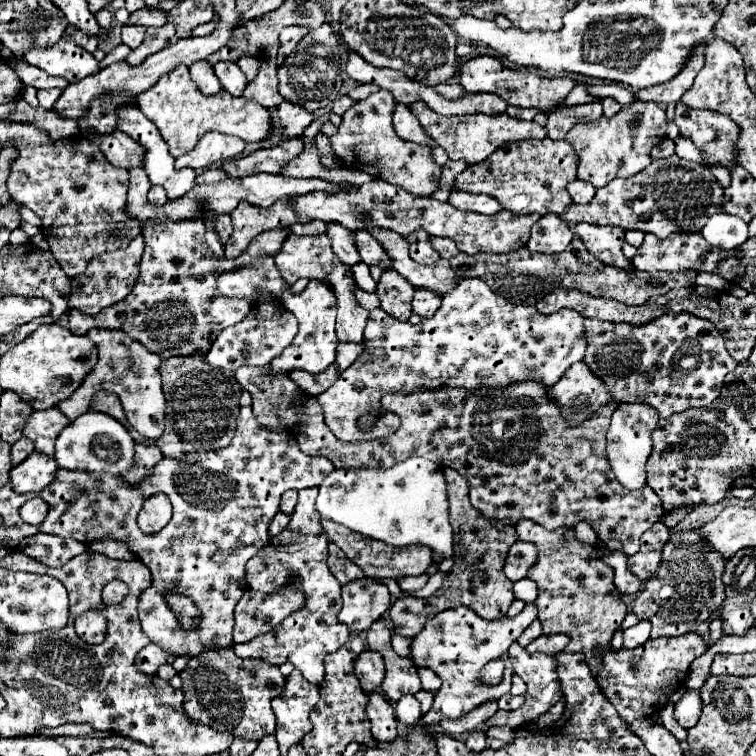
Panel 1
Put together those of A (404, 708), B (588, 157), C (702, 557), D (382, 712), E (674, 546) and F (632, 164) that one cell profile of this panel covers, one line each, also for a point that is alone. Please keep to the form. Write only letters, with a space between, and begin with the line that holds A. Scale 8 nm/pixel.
A
B F
C E
D

